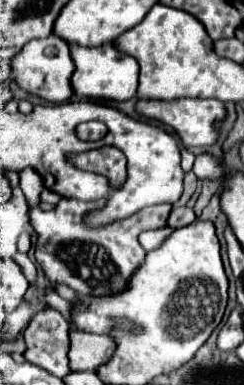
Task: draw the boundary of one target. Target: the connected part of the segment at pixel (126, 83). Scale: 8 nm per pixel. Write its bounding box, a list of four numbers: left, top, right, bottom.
[71,41,139,101]

